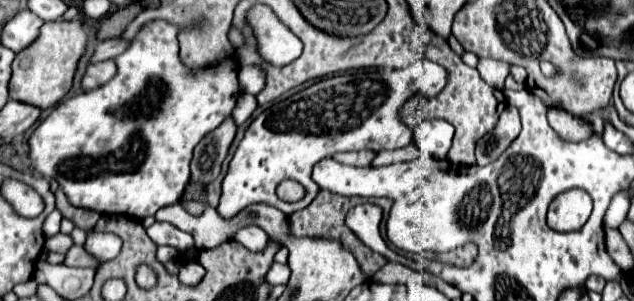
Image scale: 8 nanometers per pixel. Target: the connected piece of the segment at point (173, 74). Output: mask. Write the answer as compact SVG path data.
M161 19L145 23L133 37L129 49L121 57L115 57L117 73L109 83L61 101L31 133L29 159L33 169L43 177L53 177L73 207L141 221L181 199L189 181L189 163L195 145L233 113L241 87L233 57L217 67L191 75L179 59L179 32L179 26Z

